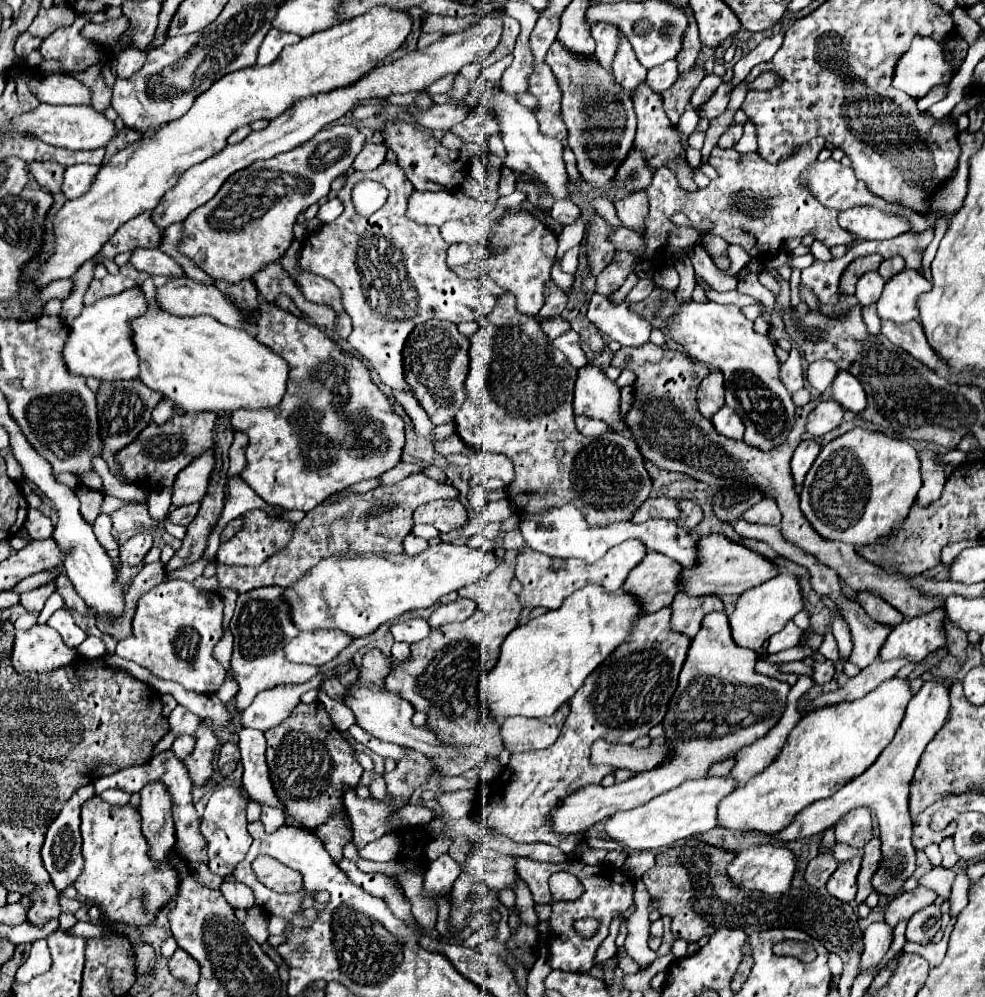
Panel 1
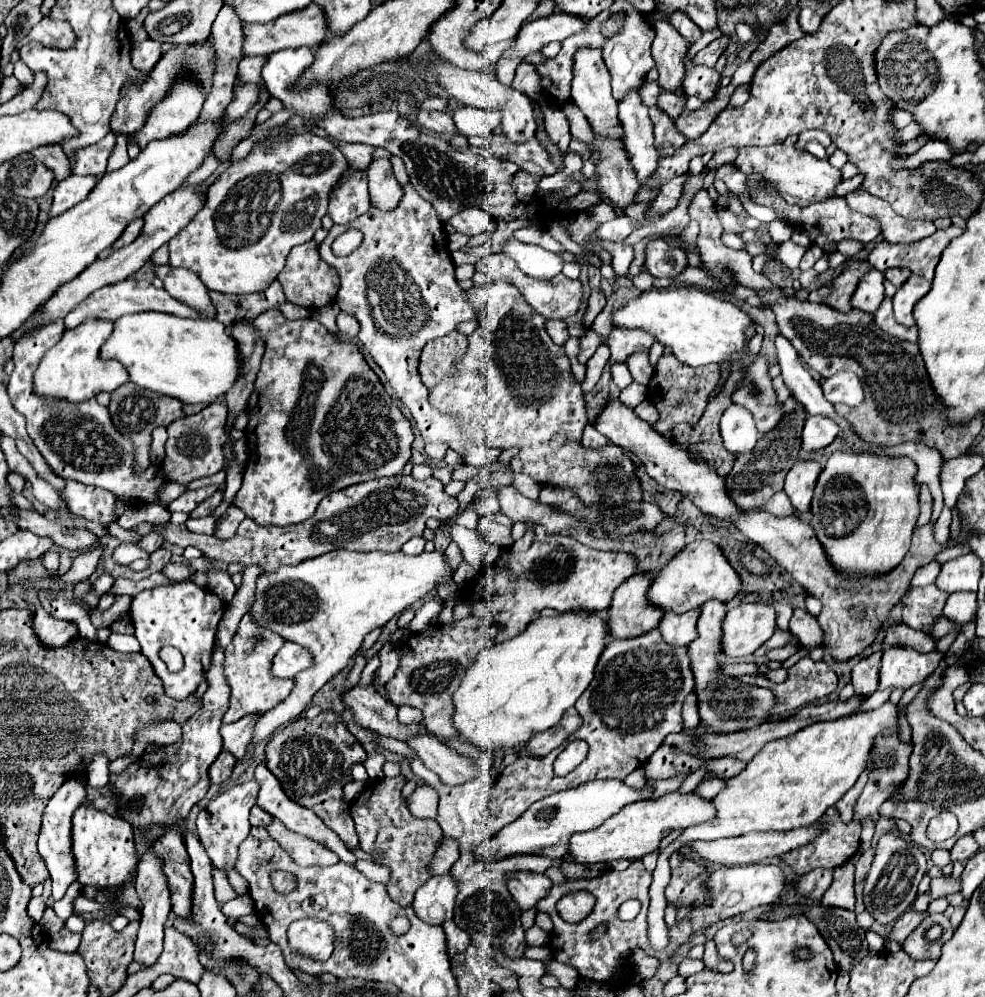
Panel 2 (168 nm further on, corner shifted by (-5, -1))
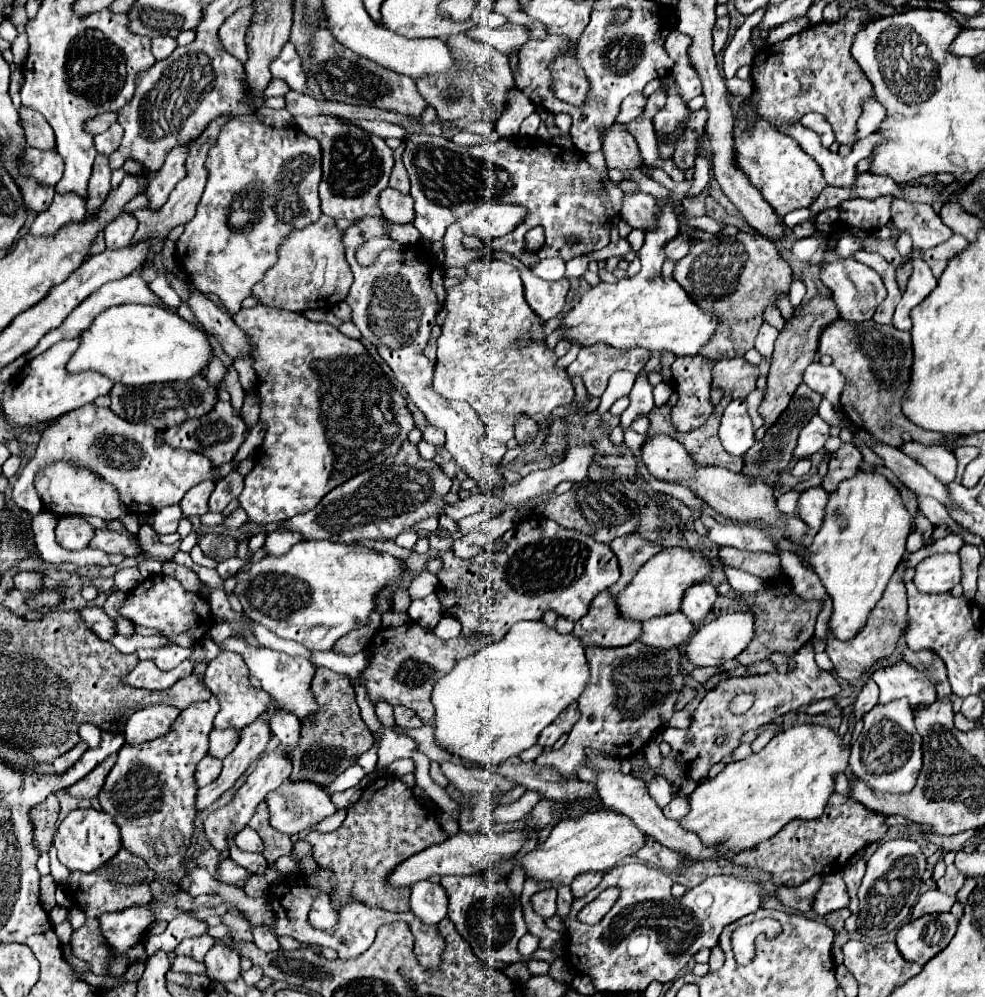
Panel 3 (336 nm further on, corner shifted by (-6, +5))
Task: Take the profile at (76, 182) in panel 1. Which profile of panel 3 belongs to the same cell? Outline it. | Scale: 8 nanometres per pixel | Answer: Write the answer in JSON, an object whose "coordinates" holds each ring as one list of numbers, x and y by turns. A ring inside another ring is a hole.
{"coordinates":[[57,193,53,203,37,215,35,223,31,225,31,235,51,235,57,233,69,221,83,219,87,213,87,197,77,193]]}

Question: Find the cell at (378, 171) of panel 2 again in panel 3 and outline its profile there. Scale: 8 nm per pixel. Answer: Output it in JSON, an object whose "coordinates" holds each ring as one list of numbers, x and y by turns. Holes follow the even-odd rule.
{"coordinates":[[385,187,379,195,381,213,393,223,409,223,415,219,413,211,413,197,399,193,393,187]]}

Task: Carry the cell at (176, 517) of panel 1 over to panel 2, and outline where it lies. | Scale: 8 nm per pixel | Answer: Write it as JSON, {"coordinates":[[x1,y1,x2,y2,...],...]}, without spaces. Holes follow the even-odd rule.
{"coordinates":[[218,489,214,495,210,495,206,501,202,501,202,503,194,509,194,513,192,513,190,517,208,517,208,515,212,515,212,511,222,503,222,497,224,497,224,493]]}

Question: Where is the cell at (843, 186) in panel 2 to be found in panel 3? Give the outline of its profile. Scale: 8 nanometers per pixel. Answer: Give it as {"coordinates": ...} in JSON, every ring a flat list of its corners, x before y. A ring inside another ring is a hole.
{"coordinates":[[810,208,796,209,785,215,783,222,787,225,787,227,793,228,798,223,808,219,810,215]]}

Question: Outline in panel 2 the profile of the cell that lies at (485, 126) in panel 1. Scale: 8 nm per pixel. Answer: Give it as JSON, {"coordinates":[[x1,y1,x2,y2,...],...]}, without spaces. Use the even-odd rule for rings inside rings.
{"coordinates":[[418,109,418,115,416,115,418,123,432,131,432,133,458,133,456,127,454,127,454,121,452,121,452,115,450,113,438,113,438,111,426,111,426,109]]}

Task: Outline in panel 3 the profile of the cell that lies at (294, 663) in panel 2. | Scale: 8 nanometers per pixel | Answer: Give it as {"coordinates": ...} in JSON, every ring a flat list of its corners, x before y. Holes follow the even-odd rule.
{"coordinates":[[225,639,223,645,227,645,227,649,243,653,247,657,247,665,251,669,251,675,261,683,263,689,267,689,267,693,271,693,271,697,275,699,275,705,289,709,289,713,295,713,301,721,305,721,305,717,309,717,311,713,315,713,317,705,311,697,311,679,313,679,313,665,299,655,287,655,287,653,279,653,275,649,251,649,247,647,245,641,241,639]]}

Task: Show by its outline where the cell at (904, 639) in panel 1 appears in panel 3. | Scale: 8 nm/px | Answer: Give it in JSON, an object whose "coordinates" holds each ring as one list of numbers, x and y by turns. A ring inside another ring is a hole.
{"coordinates":[[905,661,877,669,873,679,881,691,879,703,907,697,911,705,929,705,937,697,933,683,927,679,927,671,915,669]]}

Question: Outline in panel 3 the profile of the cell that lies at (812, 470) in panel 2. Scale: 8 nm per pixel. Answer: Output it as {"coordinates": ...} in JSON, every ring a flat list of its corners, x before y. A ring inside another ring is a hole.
{"coordinates":[[821,485,801,491,797,501,797,515,809,525,809,529,813,531,819,529,825,503,827,503,827,491]]}

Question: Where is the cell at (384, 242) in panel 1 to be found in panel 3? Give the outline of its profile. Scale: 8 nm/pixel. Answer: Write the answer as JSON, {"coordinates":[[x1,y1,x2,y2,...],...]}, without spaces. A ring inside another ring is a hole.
{"coordinates":[[383,215,361,217,341,235,345,259,355,275,355,283,351,285,349,295,345,297,345,301,353,309,353,323,357,325,361,335,377,347,379,355,391,367,397,381,405,387,409,399,425,415,427,423,431,423,435,429,441,429,447,435,445,449,453,455,455,465,461,471,465,471,467,477,475,479,483,491,491,493,495,489,503,489,505,477,497,465,501,459,493,457,489,461,489,457,483,453,481,443,487,437,487,433,479,415,467,403,449,401,431,391,435,363,423,355,423,349,431,339,437,313,441,307,445,307,447,301,447,289,443,285,445,273,439,261,431,257,431,253,423,253,413,245,401,245,401,249,383,251,371,267,361,267,355,261,355,251,361,245,361,237,365,241,369,241,371,237,389,237,387,225,389,221]]}

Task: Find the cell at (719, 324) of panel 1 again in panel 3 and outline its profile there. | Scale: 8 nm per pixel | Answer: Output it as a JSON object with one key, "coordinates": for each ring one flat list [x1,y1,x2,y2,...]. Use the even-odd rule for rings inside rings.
{"coordinates":[[641,165,641,171,647,171,649,177,669,189,669,201,657,199,657,215,655,227,645,231,645,245,641,247,641,271,633,279,621,279,617,285,599,283,589,293,581,297,581,301,567,313,563,319,563,327,567,327,567,339,577,341,581,345,595,345,607,343,617,349,629,347,645,347,649,351,673,351,675,355,695,357,715,335,719,317,711,315,709,311,701,309,689,293,673,279,663,279,661,265,665,261,663,249,665,245,679,233,677,213,673,209,675,201,685,199,687,191,691,189,691,181,675,183,657,167]]}

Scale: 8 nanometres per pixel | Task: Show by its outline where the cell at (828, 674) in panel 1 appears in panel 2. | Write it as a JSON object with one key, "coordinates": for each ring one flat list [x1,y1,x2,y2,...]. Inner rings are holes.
{"coordinates":[[804,655,796,665,792,665,792,667,788,669,788,679,786,679,784,683,780,683,780,685,768,681,768,679,762,677,762,675,742,675,742,677,738,677,738,681,748,683,748,685,752,685,752,687,766,687,766,689,774,691,776,705,770,709,770,715,772,715,772,717,782,717,782,715,786,715,788,711,794,711,794,709,798,709,798,707,802,707,802,705,806,705,806,703,812,703,812,701,816,701,816,699,822,699,822,697,830,695,830,693,836,689,838,677,836,677,836,673,834,673,824,661,816,663,816,661,812,661,808,655]]}

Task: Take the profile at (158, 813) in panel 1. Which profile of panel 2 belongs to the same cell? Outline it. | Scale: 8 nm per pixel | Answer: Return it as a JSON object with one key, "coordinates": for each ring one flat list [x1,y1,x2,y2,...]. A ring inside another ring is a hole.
{"coordinates":[[146,847,146,853,142,857,142,863,138,865,136,873,136,891,142,901,142,921,140,921,140,931,138,931,138,941,136,941,136,951,134,951,134,961,138,961,144,969,152,967,158,961,158,955,162,955,162,943,164,943,164,923,170,913,170,891,166,885,166,877,162,873,162,861]]}

